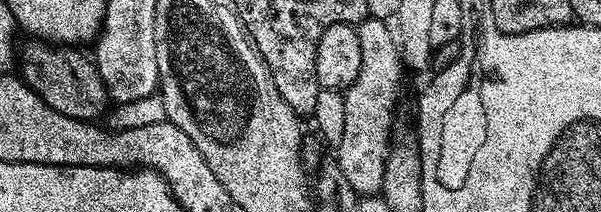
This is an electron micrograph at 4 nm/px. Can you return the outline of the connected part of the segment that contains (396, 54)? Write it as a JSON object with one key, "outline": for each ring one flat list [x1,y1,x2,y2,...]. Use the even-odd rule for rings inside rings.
{"outline":[[369,16,356,26,356,31,358,44,362,44,362,69,358,71,358,80,354,80,354,84,343,91,346,100,346,125,340,145,335,147,334,160,342,168,346,180,350,180,350,188,354,188,356,194,376,196,383,191,386,160,394,145,392,125,396,122,396,97,400,94,400,77,406,74,406,67,400,57,400,46,396,43,393,27,385,19]]}

